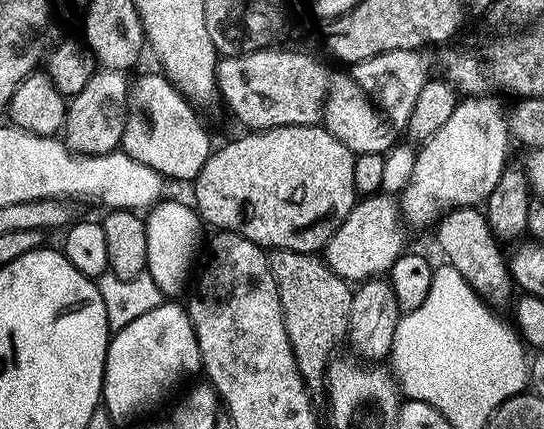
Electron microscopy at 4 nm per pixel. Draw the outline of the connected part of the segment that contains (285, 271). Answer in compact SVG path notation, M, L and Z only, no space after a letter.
M283 248L271 251L266 257L272 270L272 282L280 294L280 310L288 342L296 358L296 366L307 389L321 389L326 382L326 369L334 347L347 339L350 331L348 314L354 293L351 285L341 280L327 267L323 257L309 252L293 252Z

